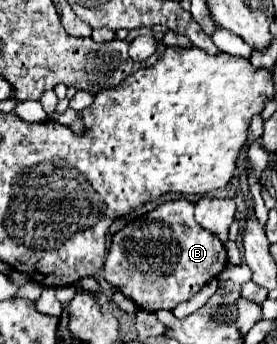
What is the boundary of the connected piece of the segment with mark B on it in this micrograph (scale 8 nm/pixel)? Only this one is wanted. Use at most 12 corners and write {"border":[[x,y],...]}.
{"border":[[194,205],[114,235],[104,277],[140,309],[174,309],[224,271]]}

